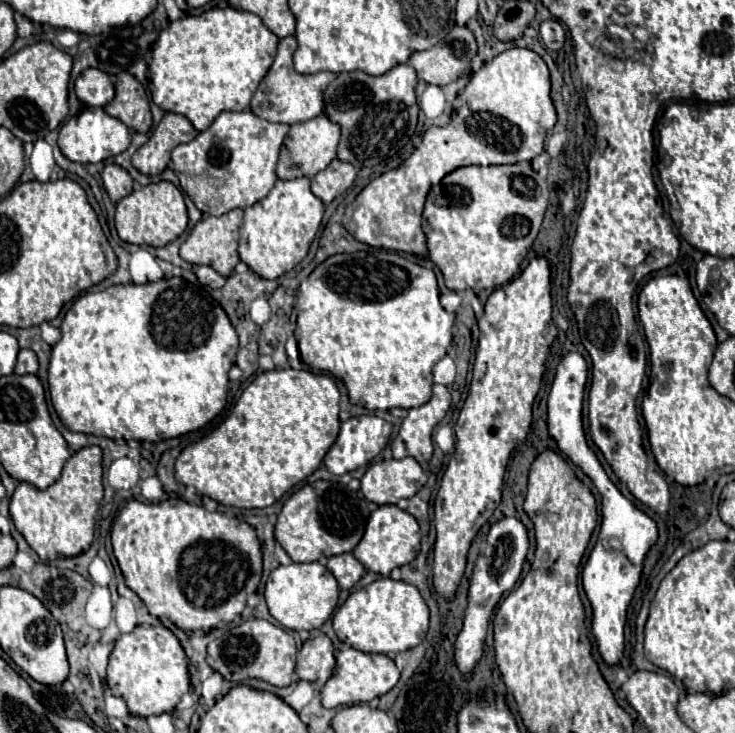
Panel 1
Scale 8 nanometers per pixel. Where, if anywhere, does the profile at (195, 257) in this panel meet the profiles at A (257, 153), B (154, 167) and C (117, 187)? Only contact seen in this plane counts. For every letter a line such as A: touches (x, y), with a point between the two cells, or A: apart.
A: touches (223, 213)
B: apart
C: apart

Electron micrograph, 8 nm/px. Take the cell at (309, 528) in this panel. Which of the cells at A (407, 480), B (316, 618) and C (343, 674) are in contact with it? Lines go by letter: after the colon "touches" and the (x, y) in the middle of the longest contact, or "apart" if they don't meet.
A: touches (363, 495)
B: touches (308, 561)
C: apart

